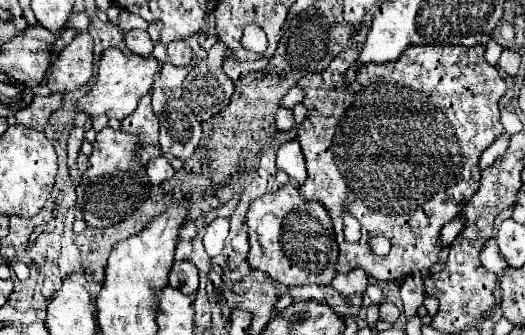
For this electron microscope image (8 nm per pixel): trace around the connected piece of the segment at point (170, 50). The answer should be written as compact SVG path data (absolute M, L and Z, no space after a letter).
M187 39L171 41L171 43L167 45L167 55L169 55L169 61L171 61L173 65L187 65L187 63L191 61L191 57L193 57Z

